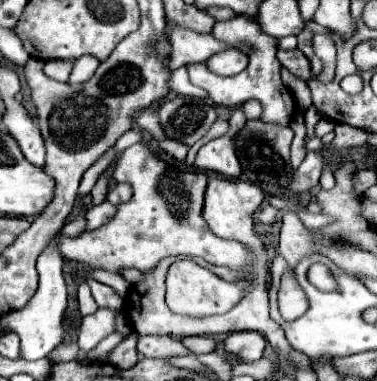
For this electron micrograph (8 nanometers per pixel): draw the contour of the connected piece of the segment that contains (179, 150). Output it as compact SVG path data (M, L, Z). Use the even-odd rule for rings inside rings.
M163 140L163 142L159 142L159 148L161 150L165 150L173 160L177 160L177 162L183 162L185 160L185 156L187 156L187 150L189 150L189 146L187 144L181 144L181 142L177 142L177 140Z

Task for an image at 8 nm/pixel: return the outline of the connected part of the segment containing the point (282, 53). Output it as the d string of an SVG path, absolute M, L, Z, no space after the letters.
M277 50L277 58L295 76L299 76L303 80L311 78L311 64L299 50Z

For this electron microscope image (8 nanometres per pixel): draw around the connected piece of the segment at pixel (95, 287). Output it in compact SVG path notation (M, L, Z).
M87 278L87 284L93 292L93 298L95 302L101 306L101 308L113 308L113 310L121 310L125 306L125 298L121 298L113 288L93 280L93 278Z

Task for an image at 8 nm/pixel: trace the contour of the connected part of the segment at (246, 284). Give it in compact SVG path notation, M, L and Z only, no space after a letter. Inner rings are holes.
M177 260L171 264L167 274L167 306L181 316L213 316L213 314L225 314L231 306L235 306L241 296L251 288L251 281L243 279L237 282L225 282L219 276L215 276L211 270L199 266L193 260Z

